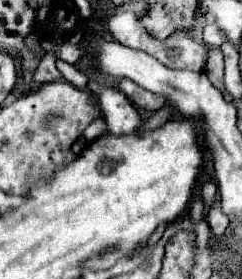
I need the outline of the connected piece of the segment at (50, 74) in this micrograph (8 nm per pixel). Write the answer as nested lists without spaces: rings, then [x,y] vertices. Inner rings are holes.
[[[46,52],[43,62],[38,65],[38,68],[34,72],[33,81],[43,84],[62,80],[63,77],[56,67],[56,60],[57,56],[55,56],[55,52]]]

